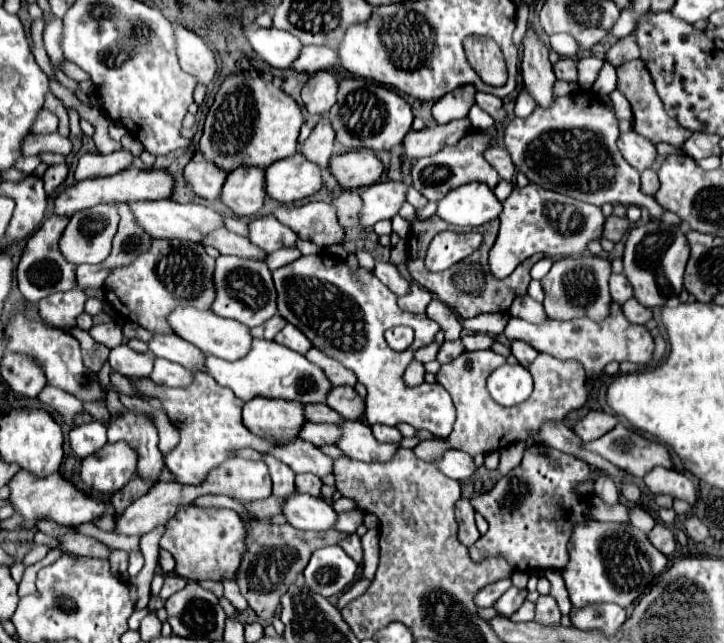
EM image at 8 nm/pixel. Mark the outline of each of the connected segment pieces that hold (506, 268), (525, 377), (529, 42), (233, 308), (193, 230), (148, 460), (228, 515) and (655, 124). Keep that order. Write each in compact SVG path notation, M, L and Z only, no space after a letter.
M533 182L511 192L511 196L503 202L499 220L501 230L489 252L489 270L497 280L507 278L509 272L513 272L525 258L537 252L549 258L583 254L591 240L599 240L603 236L605 224L605 216L599 206L573 200L559 192L549 192Z
M505 362L487 378L489 396L501 406L517 406L533 392L533 378L519 362Z
M531 28L523 38L523 48L525 48L523 60L521 60L523 86L537 106L549 108L555 102L553 88L557 82L553 64L549 62L549 48L537 40Z
M219 256L215 260L215 272L213 272L213 282L215 282L215 300L211 304L211 310L219 316L233 318L249 328L263 324L269 320L275 312L275 286L271 280L271 272L267 264L259 258L239 258L239 256Z
M159 200L159 202L133 202L129 204L129 208L135 216L137 226L151 238L177 238L201 242L201 236L205 236L205 232L223 226L221 214L201 204L179 204L173 200Z
M127 410L123 416L111 418L111 424L107 428L107 438L111 444L119 440L127 442L139 456L137 476L151 482L153 486L159 484L159 476L165 468L165 462L157 446L159 438L151 418Z
M187 508L187 512L177 512L169 524L165 524L165 534L161 536L161 548L171 552L177 566L175 566L175 574L179 574L181 578L187 580L223 580L223 578L231 578L237 572L237 564L241 562L241 552L245 550L243 544L243 536L245 536L245 522L239 518L239 514L235 510L229 508Z
M633 60L629 64L621 64L621 68L617 68L617 90L621 90L625 94L625 98L629 100L631 108L633 108L633 118L635 118L635 124L633 124L633 130L639 132L641 136L649 138L653 144L657 142L669 142L673 146L679 146L681 142L685 142L693 132L683 128L681 124L677 124L677 120L673 120L665 108L663 108L663 102L655 90L655 82L653 82L653 76L651 72L645 68L645 62L643 60Z

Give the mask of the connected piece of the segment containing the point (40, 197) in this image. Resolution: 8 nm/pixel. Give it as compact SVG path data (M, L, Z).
M33 176L23 182L5 184L5 192L9 192L13 200L17 200L13 224L9 224L9 236L13 236L13 242L17 242L29 236L41 222L47 206L47 194L43 190L43 180Z

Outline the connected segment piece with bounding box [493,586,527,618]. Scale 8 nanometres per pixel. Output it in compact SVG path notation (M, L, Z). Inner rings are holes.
M511 586L511 588L495 602L493 608L495 608L501 616L511 618L511 616L519 610L519 606L525 602L525 596L527 596L527 590L519 590L519 588Z

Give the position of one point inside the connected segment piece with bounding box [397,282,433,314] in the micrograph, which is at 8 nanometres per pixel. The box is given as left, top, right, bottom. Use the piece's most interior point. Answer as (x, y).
(416, 300)

